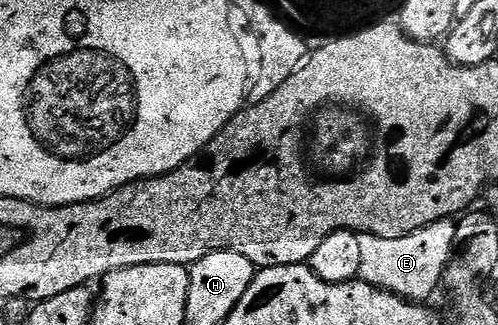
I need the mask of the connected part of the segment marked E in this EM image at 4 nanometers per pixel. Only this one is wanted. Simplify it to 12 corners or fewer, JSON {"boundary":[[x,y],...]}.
{"boundary":[[441,218],[388,240],[360,234],[363,282],[425,303],[456,237]]}

